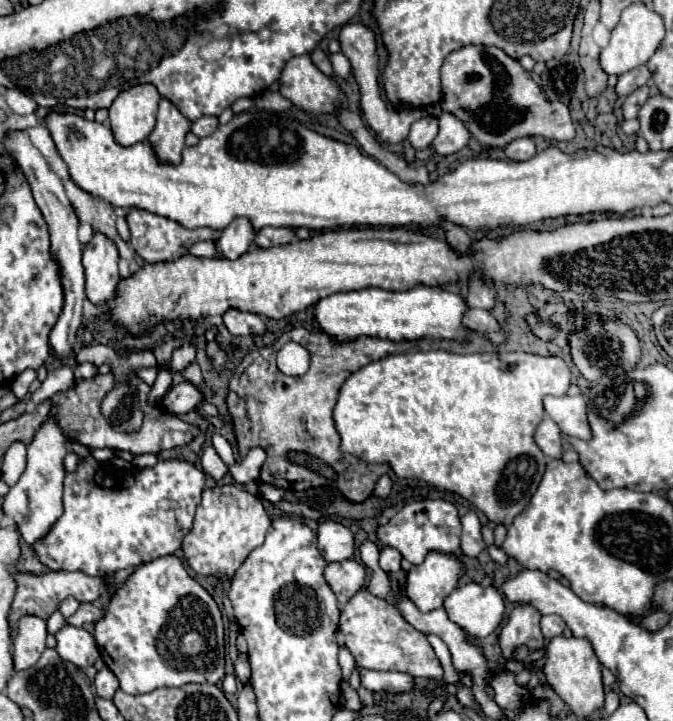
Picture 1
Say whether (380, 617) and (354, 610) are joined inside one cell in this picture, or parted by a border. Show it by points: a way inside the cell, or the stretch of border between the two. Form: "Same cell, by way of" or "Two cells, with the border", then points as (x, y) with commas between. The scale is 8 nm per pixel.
Same cell, by way of (361, 607)

